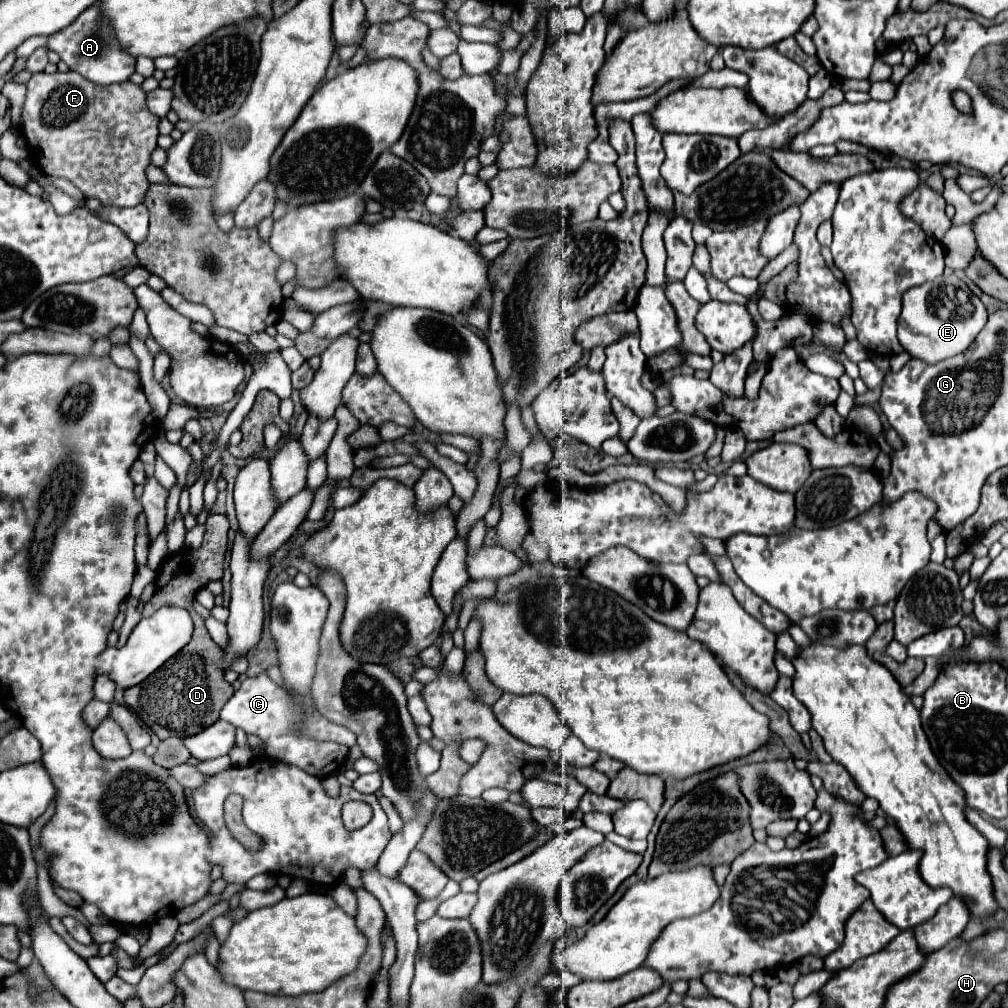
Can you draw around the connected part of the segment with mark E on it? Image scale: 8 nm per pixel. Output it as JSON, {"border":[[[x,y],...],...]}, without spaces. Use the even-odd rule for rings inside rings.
{"border":[[[940,276],[922,286],[914,286],[902,296],[902,314],[898,318],[898,340],[902,348],[918,360],[936,364],[940,360],[962,354],[988,322],[988,312],[978,296],[956,276]],[[948,296],[948,304],[946,298]]]}

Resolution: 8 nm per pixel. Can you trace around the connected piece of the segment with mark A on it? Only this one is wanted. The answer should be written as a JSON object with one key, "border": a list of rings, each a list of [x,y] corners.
{"border":[[[94,4],[88,10],[84,10],[70,26],[62,28],[60,32],[48,36],[48,50],[54,50],[60,54],[62,62],[68,64],[70,70],[82,74],[94,84],[100,86],[110,86],[110,84],[120,84],[126,82],[134,70],[136,70],[136,58],[130,56],[118,42],[112,24],[104,14],[100,12],[100,6]]]}

